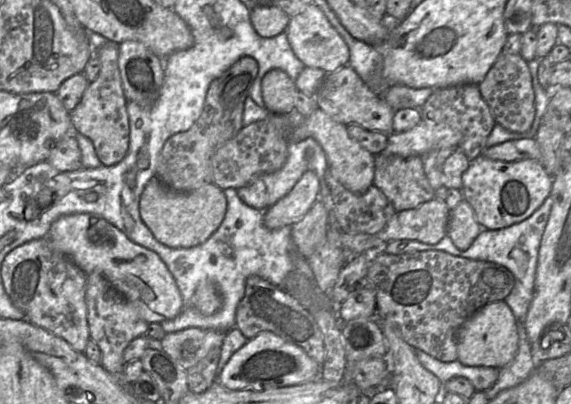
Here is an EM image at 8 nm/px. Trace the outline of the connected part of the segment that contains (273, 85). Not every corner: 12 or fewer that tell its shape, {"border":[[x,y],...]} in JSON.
{"border":[[283,70],[262,79],[264,107],[271,113],[294,110],[298,92]]}

